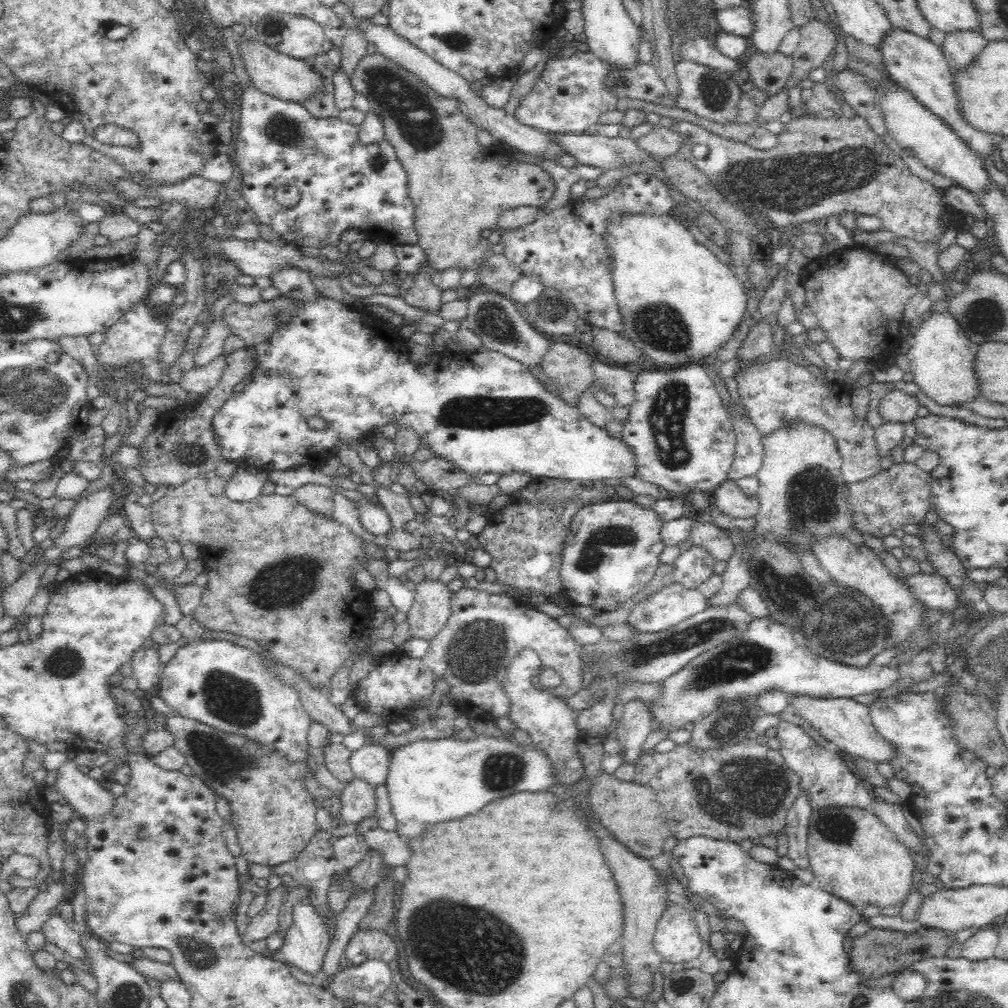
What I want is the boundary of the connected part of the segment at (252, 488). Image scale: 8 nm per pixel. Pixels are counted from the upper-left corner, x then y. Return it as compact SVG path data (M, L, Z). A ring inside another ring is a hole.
M255 467L240 468L237 474L228 480L225 496L233 503L252 505L262 495L268 474Z

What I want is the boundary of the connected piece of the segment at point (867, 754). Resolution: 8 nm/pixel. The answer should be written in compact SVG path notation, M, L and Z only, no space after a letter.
M795 695L790 698L790 710L794 711L800 718L819 732L826 740L839 750L864 760L870 760L882 764L882 762L892 762L900 755L897 744L886 739L871 721L870 712L866 704L856 702L852 698L806 698Z

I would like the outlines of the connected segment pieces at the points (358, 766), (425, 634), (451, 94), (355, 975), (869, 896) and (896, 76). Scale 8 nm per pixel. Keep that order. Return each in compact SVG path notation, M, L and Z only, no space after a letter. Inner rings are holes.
M380 742L364 744L352 751L349 761L354 776L365 780L374 789L385 784L389 770L388 751Z
M439 580L416 583L414 602L407 614L411 636L432 640L446 624L451 613L451 591Z
M358 18L356 22L356 28L358 32L362 32L362 38L376 47L377 53L384 58L390 60L390 62L405 68L408 72L411 72L414 77L418 77L418 81L428 86L436 95L446 99L454 100L454 103L460 109L460 112L465 114L465 117L475 124L479 129L488 130L494 136L497 142L506 144L518 151L522 151L528 154L545 154L545 158L556 158L562 154L560 150L551 140L547 139L545 133L535 129L534 127L525 125L518 121L516 115L506 114L504 107L496 108L490 106L484 101L484 98L480 94L476 94L470 83L468 83L458 73L446 68L440 64L438 60L428 56L422 49L414 46L410 41L400 35L397 32L392 31L389 26L382 26L382 24L376 24L372 22L371 18Z
M370 959L358 966L343 962L340 966L332 976L327 976L320 968L317 976L323 979L326 989L342 1000L375 1006L382 1001L383 994L393 987L390 968L383 960Z
M826 805L814 808L808 821L807 853L809 870L813 872L815 885L822 890L842 897L857 908L876 906L883 909L904 903L913 890L915 866L909 849L902 844L896 833L870 809L848 805Z
M892 26L886 34L882 35L877 46L882 52L882 64L890 77L903 88L910 90L914 97L920 103L925 104L930 111L942 116L946 123L954 127L962 140L965 140L970 147L978 151L978 155L982 155L986 159L986 166L992 164L992 154L999 138L972 128L959 115L954 83L951 80L951 68L945 61L941 47L930 41L929 37L916 35L904 28Z

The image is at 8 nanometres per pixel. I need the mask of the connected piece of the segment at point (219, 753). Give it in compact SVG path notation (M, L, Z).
M177 714L164 716L163 728L173 736L174 746L186 757L187 765L193 774L202 778L216 796L224 796L230 804L231 820L235 823L241 855L247 862L255 862L270 867L274 872L278 866L300 856L300 852L312 842L316 824L316 808L312 796L301 783L301 774L307 769L306 762L290 764L283 756L270 748L258 746L241 736L218 732L194 719L187 719Z

